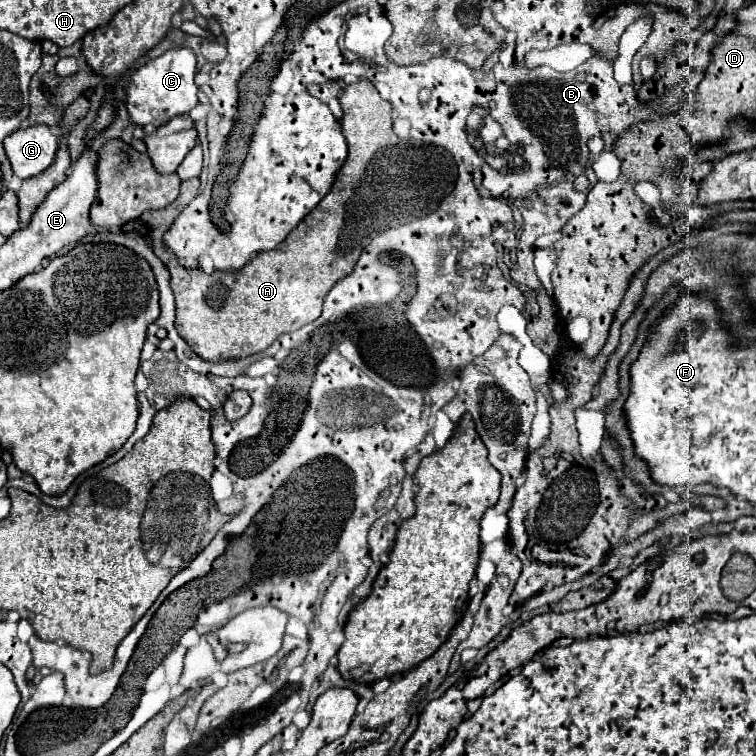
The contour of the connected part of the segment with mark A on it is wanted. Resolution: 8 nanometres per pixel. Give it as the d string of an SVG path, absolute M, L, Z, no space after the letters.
M360 78L356 84L348 84L340 94L342 106L342 134L348 145L348 158L336 174L332 190L316 204L316 208L296 226L284 242L280 242L270 252L260 252L244 268L234 272L212 272L206 274L200 268L186 268L180 264L176 254L164 244L164 234L172 226L180 210L198 196L198 178L184 180L178 198L162 208L148 210L140 216L144 224L152 228L152 246L158 258L168 266L172 274L172 292L176 296L176 330L192 346L192 350L210 362L220 362L226 358L236 358L236 344L272 344L280 336L280 314L296 314L296 308L322 308L324 296L330 288L342 280L358 262L360 252L372 240L372 236L394 224L402 206L408 202L408 194L414 190L418 194L438 196L444 184L440 180L438 168L434 166L434 150L416 148L410 140L402 140L392 130L392 104L380 98L378 90L368 78Z

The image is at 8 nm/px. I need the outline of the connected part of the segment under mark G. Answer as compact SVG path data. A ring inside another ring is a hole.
M28 126L4 138L4 150L18 178L32 178L44 172L58 150L58 136L48 126Z

